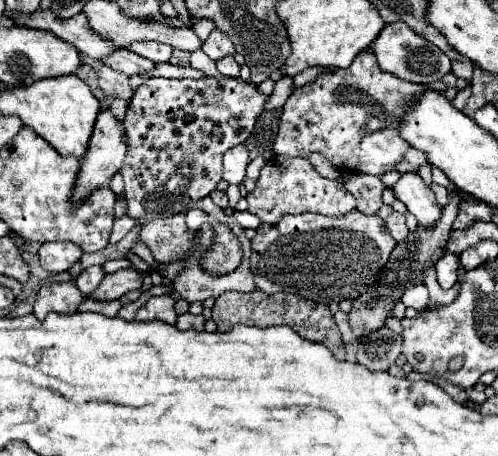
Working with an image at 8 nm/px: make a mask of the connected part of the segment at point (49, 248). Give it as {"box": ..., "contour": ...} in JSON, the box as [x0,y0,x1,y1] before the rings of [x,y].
{"box":[37,243,83,273],"contour":[[[43,243],[37,255],[43,269],[49,273],[61,273],[77,263],[83,251],[75,243]]]}

